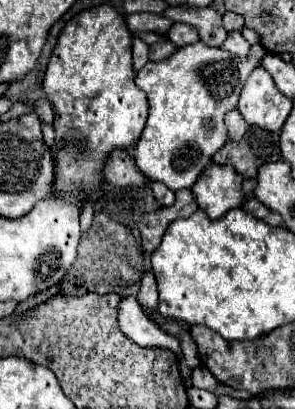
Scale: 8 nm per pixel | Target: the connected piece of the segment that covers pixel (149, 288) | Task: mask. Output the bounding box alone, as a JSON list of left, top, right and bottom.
[138,271,158,311]

